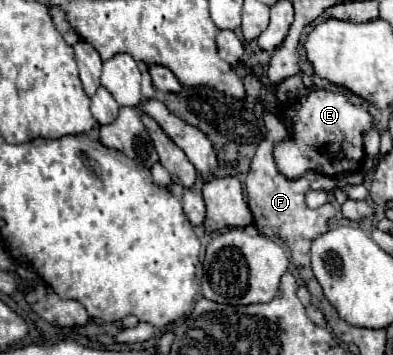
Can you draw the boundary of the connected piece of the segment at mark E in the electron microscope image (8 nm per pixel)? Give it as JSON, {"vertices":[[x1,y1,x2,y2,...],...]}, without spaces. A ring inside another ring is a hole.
{"vertices":[[320,89,316,93,310,93,304,101,300,101,292,107,286,107,284,119,294,125,294,131,290,135,290,141,280,143,274,149,274,159,278,163,278,169,286,177,296,179,306,169,318,169,328,175,340,175,346,171,360,169,360,163,364,159,362,133,366,129,374,127,374,123,372,123,370,113,366,109,352,105,342,91],[336,159,340,159,342,163,340,165,334,163]]}

